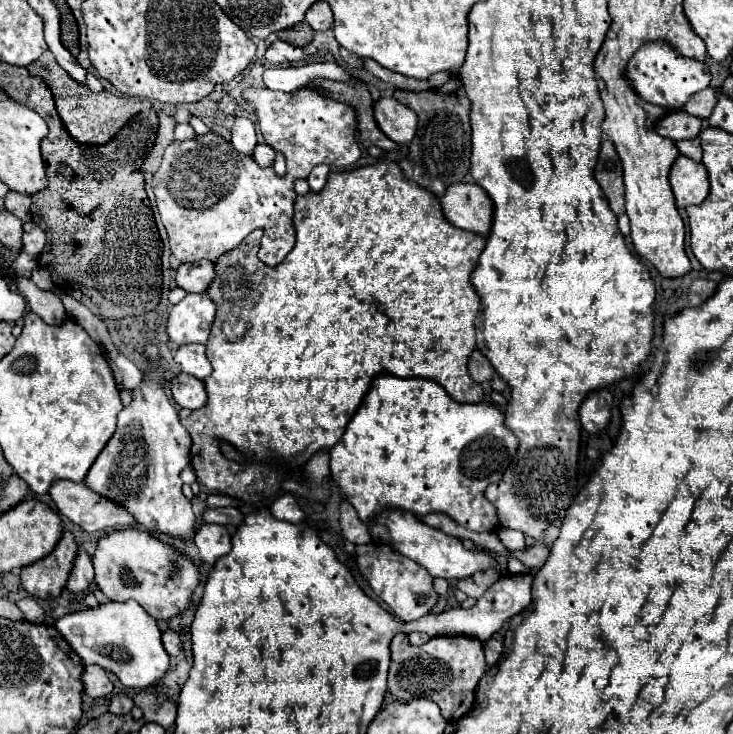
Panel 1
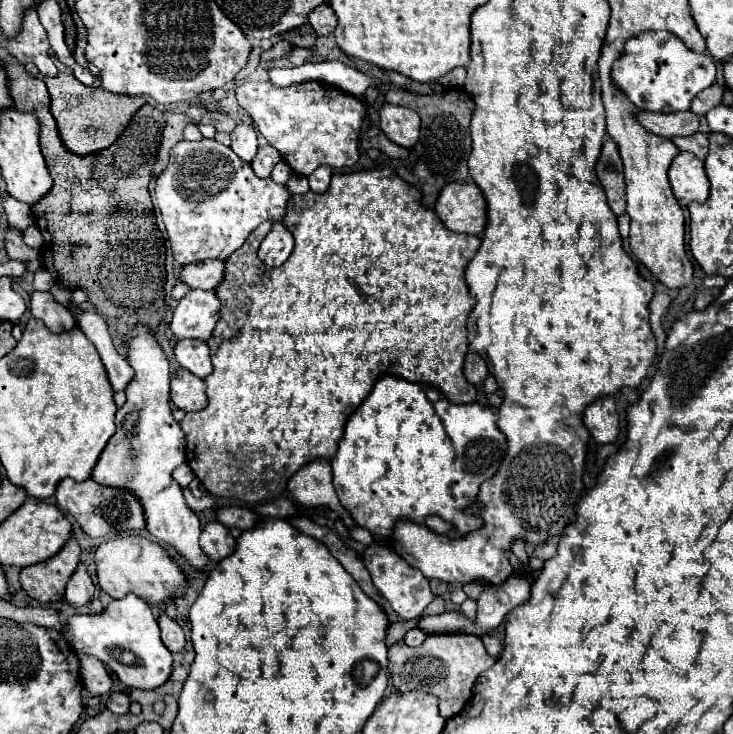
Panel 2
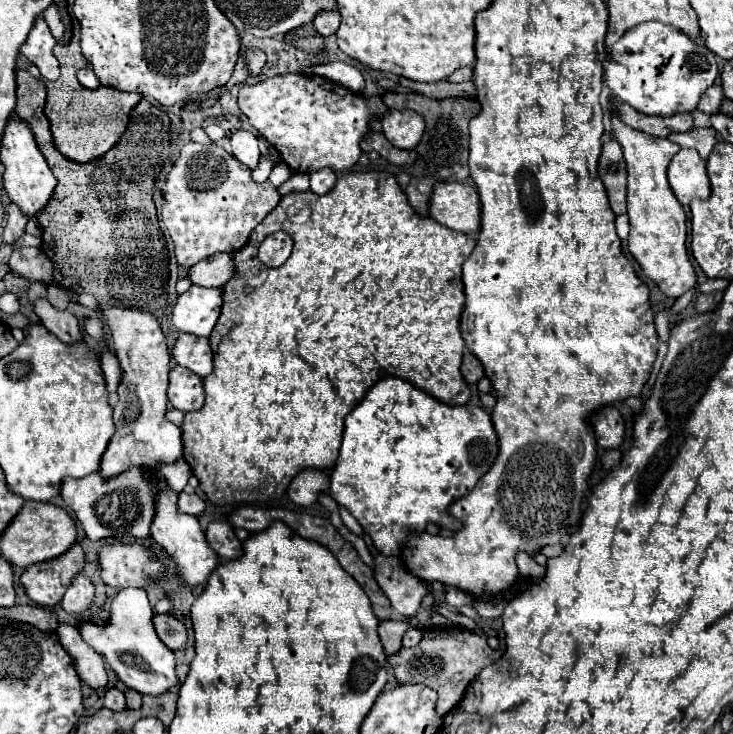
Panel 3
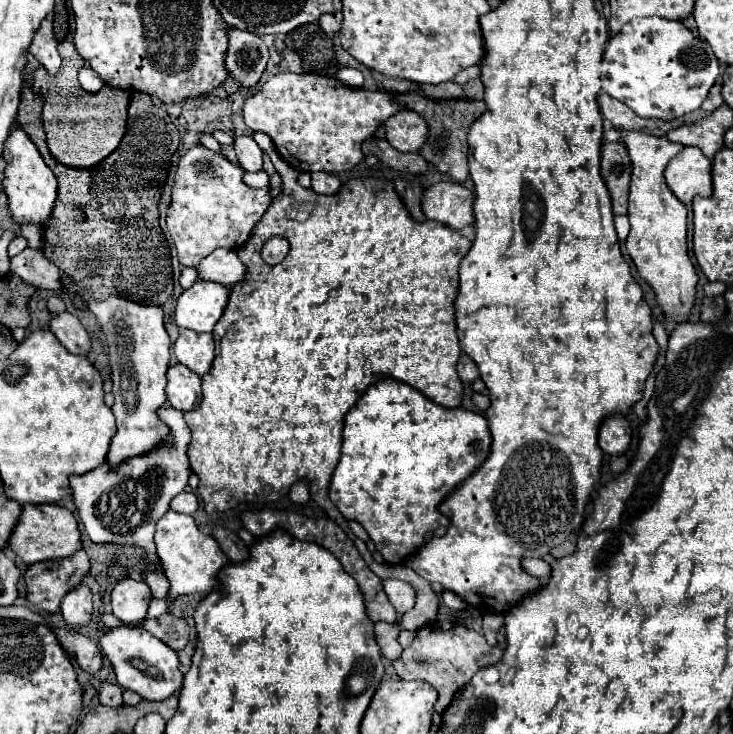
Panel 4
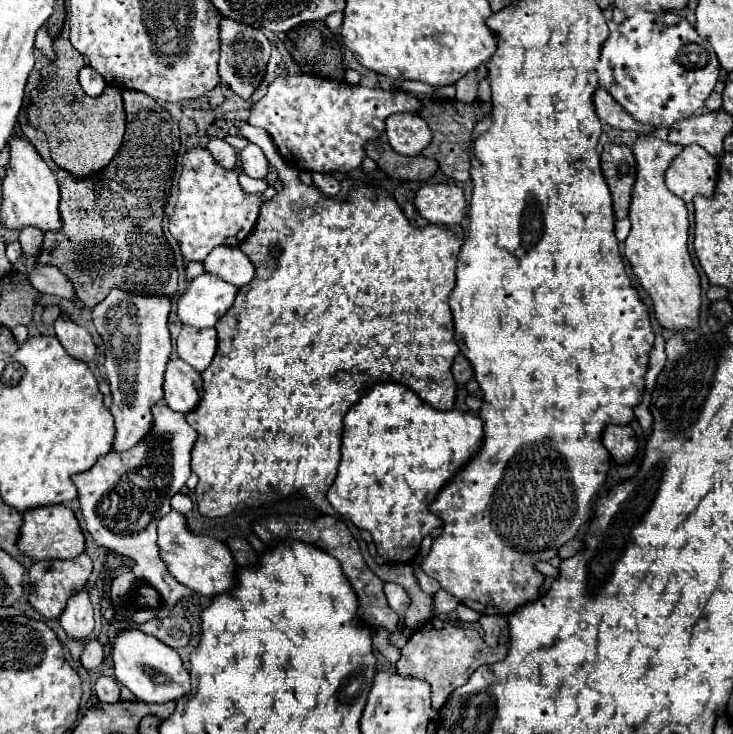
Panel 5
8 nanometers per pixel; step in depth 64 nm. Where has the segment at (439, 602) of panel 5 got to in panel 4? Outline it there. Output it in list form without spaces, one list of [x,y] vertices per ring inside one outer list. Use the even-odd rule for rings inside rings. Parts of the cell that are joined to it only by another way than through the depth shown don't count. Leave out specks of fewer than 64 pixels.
[[[442,592],[442,596],[440,596],[440,600],[442,600],[442,604],[448,608],[448,610],[454,610],[454,612],[460,612],[460,610],[464,610],[468,604],[464,604],[464,602],[460,602],[458,600],[458,596],[456,594],[452,594],[452,592]]]

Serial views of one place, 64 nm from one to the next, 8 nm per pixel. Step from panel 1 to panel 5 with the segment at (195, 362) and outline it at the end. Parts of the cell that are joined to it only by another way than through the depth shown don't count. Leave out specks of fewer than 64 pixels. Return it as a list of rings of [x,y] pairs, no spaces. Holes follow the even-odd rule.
[[[184,326],[180,336],[178,336],[178,356],[194,366],[198,372],[204,372],[206,366],[212,362],[218,338],[216,338],[216,328],[194,328],[194,326]]]

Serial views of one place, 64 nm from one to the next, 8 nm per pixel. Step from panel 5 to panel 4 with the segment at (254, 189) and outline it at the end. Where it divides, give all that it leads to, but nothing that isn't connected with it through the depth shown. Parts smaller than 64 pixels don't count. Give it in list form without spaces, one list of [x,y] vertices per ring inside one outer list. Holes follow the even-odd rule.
[[[264,170],[260,172],[244,172],[244,182],[250,184],[252,188],[266,188],[268,186],[268,174]]]

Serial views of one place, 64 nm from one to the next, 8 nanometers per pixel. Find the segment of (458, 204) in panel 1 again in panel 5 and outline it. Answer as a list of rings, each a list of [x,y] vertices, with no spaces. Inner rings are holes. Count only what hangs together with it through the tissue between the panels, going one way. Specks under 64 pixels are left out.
[[[424,184],[414,196],[414,206],[432,224],[450,226],[466,218],[464,192],[454,184]]]

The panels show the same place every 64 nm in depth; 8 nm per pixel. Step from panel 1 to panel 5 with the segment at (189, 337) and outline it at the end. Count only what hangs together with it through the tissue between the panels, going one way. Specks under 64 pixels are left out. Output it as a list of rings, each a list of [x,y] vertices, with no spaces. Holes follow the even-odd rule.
[[[204,272],[196,276],[178,302],[178,316],[194,328],[212,328],[234,304],[238,286]]]

